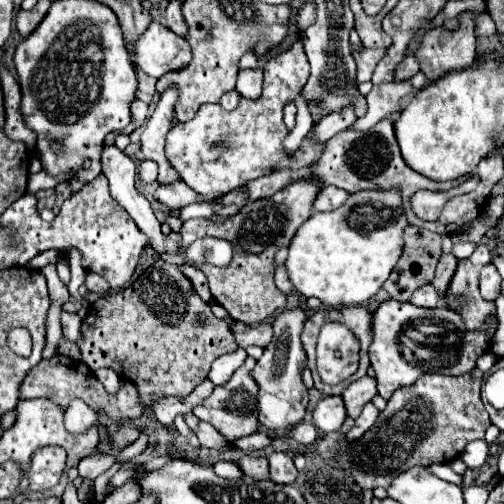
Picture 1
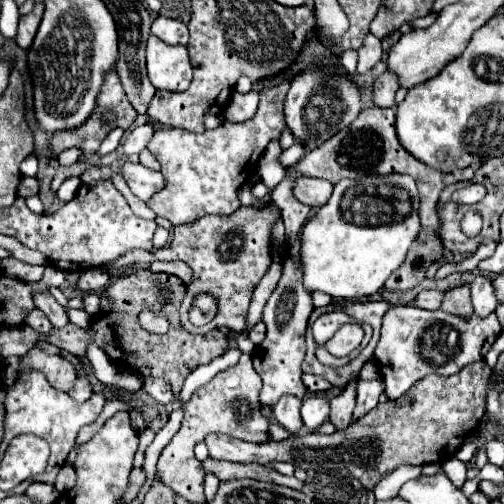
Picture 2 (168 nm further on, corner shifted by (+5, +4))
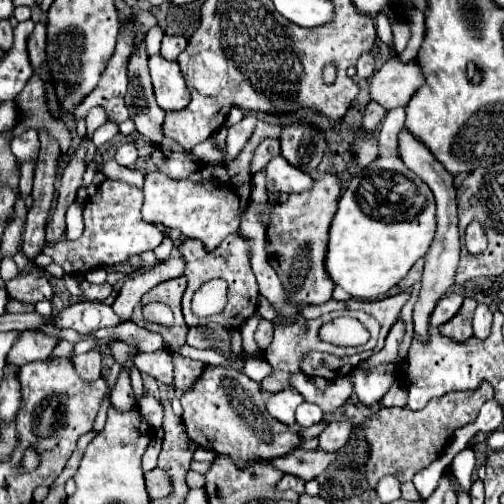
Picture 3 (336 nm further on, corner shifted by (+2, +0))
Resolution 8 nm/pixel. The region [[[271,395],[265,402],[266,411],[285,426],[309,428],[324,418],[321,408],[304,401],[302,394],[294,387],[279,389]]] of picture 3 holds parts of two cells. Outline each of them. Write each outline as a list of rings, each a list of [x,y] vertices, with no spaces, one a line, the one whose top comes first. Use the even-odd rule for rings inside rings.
[[[294,387],[279,389],[265,402],[266,411],[285,426],[296,428],[295,410],[304,398]]]
[[[302,402],[295,410],[296,428],[309,428],[313,424],[318,424],[324,418],[323,411],[317,404]]]

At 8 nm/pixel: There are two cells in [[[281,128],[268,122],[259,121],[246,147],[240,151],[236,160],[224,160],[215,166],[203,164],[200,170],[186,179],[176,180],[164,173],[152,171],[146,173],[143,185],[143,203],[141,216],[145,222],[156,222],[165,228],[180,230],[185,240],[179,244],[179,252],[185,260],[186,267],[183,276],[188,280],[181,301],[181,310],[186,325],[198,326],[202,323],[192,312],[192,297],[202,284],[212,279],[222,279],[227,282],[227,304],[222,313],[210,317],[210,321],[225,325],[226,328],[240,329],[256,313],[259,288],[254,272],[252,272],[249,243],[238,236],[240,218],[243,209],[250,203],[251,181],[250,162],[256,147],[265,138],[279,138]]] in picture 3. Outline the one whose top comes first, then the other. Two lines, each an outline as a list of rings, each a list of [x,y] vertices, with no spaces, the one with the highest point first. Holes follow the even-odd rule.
[[[259,121],[246,147],[236,160],[224,160],[215,166],[203,164],[200,170],[186,179],[176,180],[164,173],[146,173],[143,185],[141,216],[145,222],[156,222],[165,228],[180,230],[185,239],[195,239],[202,243],[207,252],[212,252],[230,235],[237,233],[243,209],[250,203],[251,181],[250,162],[256,147],[265,138],[279,138],[281,128],[268,122]]]
[[[237,233],[227,236],[223,242],[212,252],[207,252],[203,248],[202,243],[195,239],[185,239],[179,244],[179,252],[185,260],[186,267],[183,276],[188,280],[188,286],[184,291],[181,301],[181,310],[186,325],[190,327],[198,326],[202,323],[192,312],[192,297],[194,293],[200,289],[202,284],[212,279],[222,279],[227,282],[227,304],[223,308],[222,313],[210,317],[210,321],[225,325],[226,328],[240,329],[256,313],[257,299],[259,296],[259,288],[254,272],[252,272],[249,243],[240,238]]]

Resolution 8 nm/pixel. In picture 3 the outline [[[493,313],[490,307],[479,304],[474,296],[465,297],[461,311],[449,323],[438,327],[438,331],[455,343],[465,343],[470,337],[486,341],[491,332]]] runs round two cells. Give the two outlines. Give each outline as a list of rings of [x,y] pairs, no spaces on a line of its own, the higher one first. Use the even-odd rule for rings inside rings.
[[[474,296],[465,297],[461,306],[461,311],[454,316],[449,323],[438,327],[438,331],[447,339],[454,340],[455,343],[465,343],[470,337],[473,337],[473,315],[479,303]]]
[[[479,304],[473,315],[473,337],[478,340],[486,341],[491,332],[493,323],[493,313],[490,307]]]

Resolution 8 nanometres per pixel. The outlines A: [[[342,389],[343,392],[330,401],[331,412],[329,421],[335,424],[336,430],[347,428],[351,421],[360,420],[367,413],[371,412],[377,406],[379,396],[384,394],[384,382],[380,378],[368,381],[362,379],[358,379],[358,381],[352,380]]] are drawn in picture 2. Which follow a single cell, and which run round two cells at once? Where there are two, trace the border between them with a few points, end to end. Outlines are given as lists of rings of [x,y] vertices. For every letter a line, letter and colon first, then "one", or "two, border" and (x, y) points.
A: two, border (357, 381), (355, 404), (351, 415), (352, 420)

